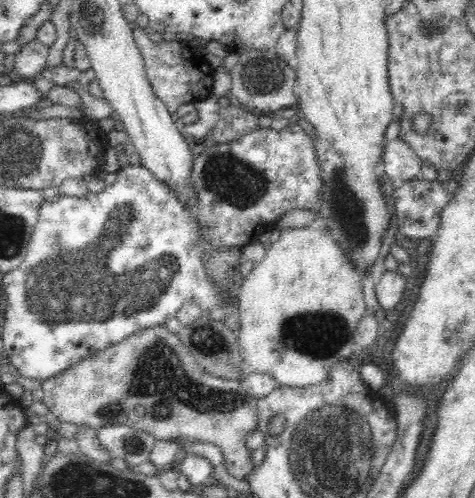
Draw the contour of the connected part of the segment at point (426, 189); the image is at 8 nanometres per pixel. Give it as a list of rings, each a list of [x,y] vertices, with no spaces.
[[[421,176],[397,183],[397,187],[392,192],[392,198],[394,198],[394,208],[396,208],[398,232],[411,239],[430,238],[434,235],[441,221],[441,212],[454,198],[458,183],[451,177],[446,182],[440,183],[436,179],[426,181]]]

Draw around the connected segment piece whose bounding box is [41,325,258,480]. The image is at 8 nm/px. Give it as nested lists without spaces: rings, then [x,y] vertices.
[[[166,325],[152,326],[152,328],[144,330],[136,330],[134,334],[128,336],[122,342],[109,346],[106,350],[100,351],[92,356],[84,358],[80,362],[77,362],[74,366],[63,370],[62,373],[56,374],[55,377],[48,378],[41,382],[42,386],[42,400],[44,404],[48,406],[50,412],[58,418],[60,422],[70,422],[77,425],[91,426],[92,428],[100,428],[106,425],[126,425],[142,432],[151,434],[155,440],[170,440],[170,438],[182,438],[186,443],[194,444],[197,442],[206,442],[209,445],[216,445],[221,449],[224,456],[224,465],[228,469],[228,473],[234,478],[243,480],[251,474],[254,464],[251,459],[251,451],[246,447],[246,437],[253,430],[257,429],[258,422],[258,407],[257,398],[250,396],[244,385],[241,384],[240,380],[229,378],[225,376],[218,378],[208,374],[201,366],[199,362],[196,362],[194,355],[190,352],[190,349],[179,339],[176,333],[171,333],[166,329]]]

